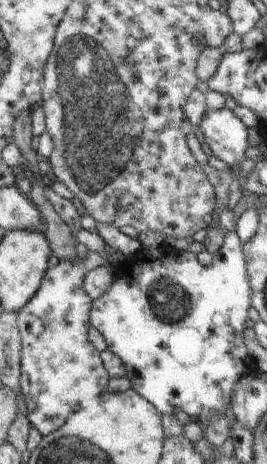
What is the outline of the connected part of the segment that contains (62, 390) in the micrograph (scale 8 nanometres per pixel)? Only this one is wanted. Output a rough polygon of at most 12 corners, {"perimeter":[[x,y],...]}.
{"perimeter":[[60,260],[18,311],[20,383],[43,436],[111,379],[87,338],[85,269]]}

